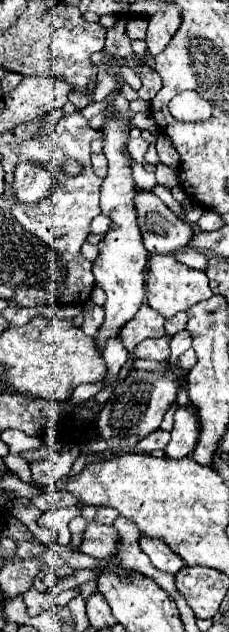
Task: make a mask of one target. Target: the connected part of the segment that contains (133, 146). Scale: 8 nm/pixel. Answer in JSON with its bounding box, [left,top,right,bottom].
[128,136,148,162]

